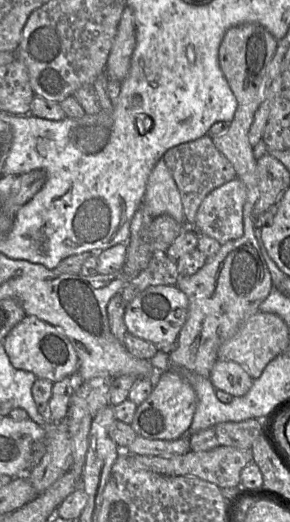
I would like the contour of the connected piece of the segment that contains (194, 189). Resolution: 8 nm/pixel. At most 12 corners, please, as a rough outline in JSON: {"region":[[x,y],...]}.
{"region":[[209,134],[163,156],[188,227],[214,189],[237,177]]}

